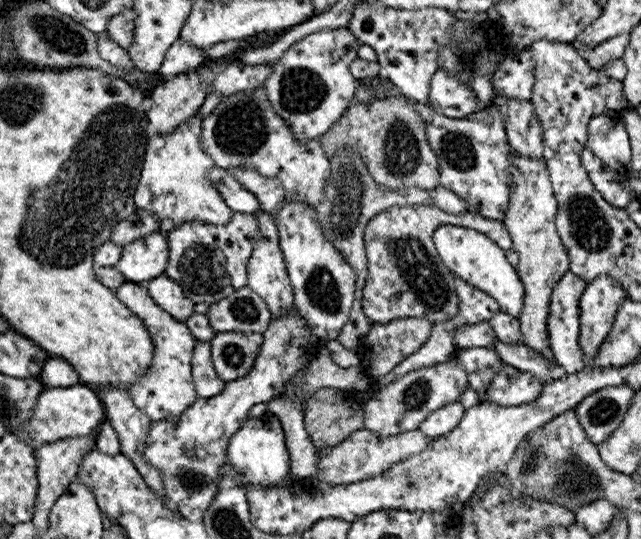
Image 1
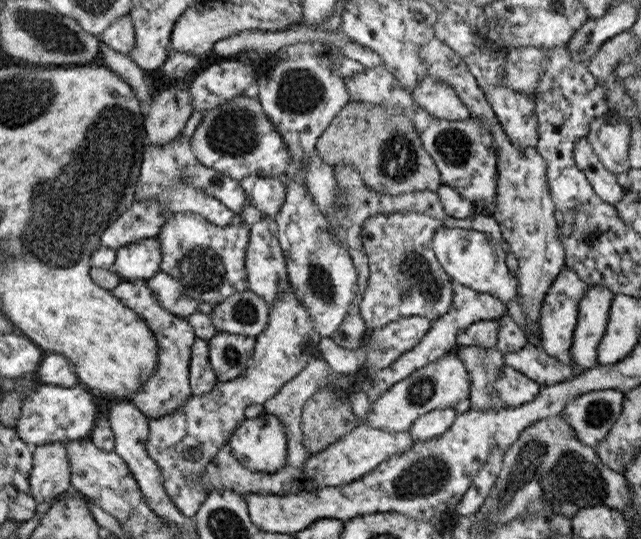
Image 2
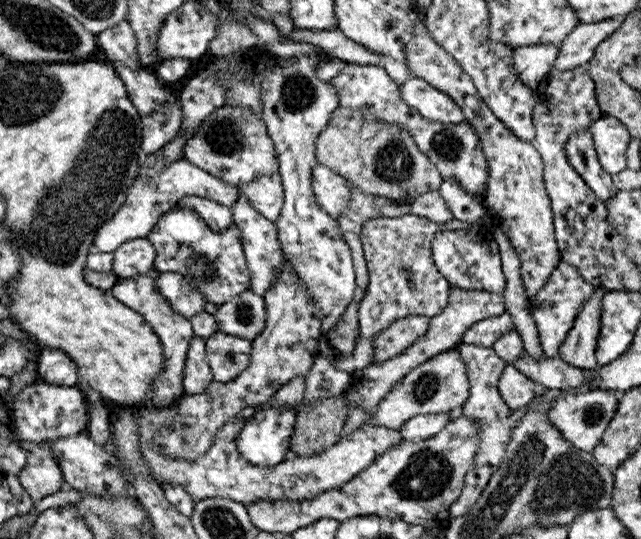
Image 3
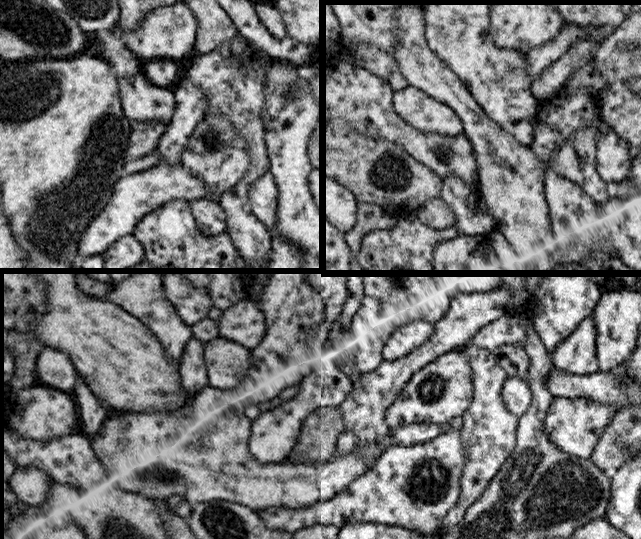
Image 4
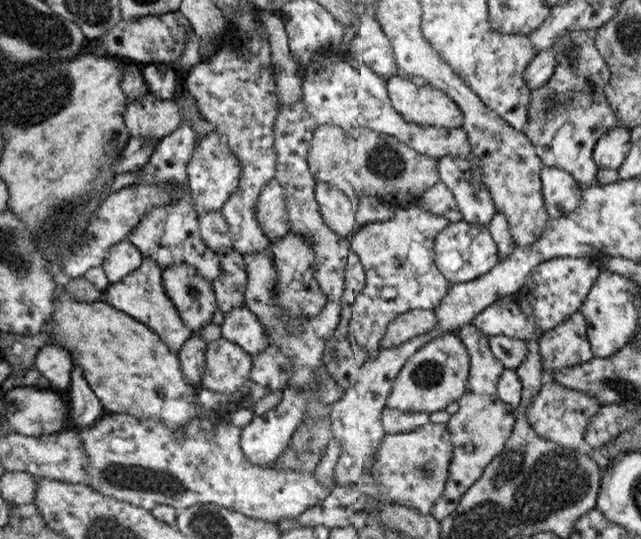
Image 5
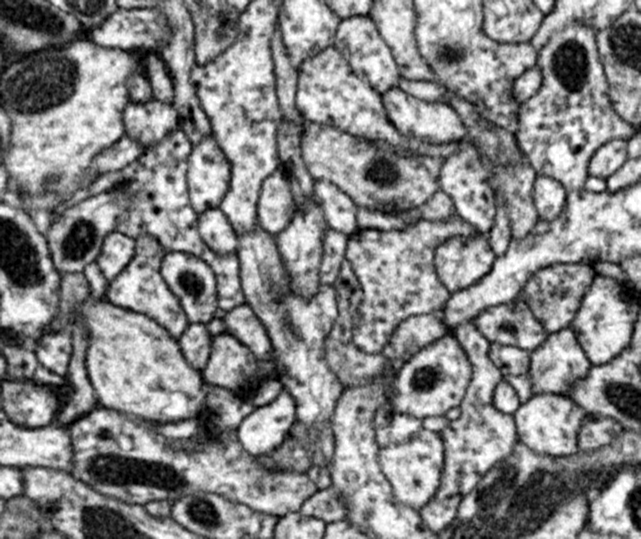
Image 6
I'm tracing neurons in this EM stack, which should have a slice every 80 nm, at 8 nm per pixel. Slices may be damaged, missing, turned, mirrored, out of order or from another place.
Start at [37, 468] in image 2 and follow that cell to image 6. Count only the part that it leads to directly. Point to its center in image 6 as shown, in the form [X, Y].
[7, 482]

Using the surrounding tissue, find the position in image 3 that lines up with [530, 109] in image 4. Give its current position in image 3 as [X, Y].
[529, 102]

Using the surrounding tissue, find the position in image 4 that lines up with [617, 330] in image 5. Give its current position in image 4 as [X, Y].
[621, 342]

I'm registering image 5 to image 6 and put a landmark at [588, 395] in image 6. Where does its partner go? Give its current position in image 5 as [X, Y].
[588, 388]

